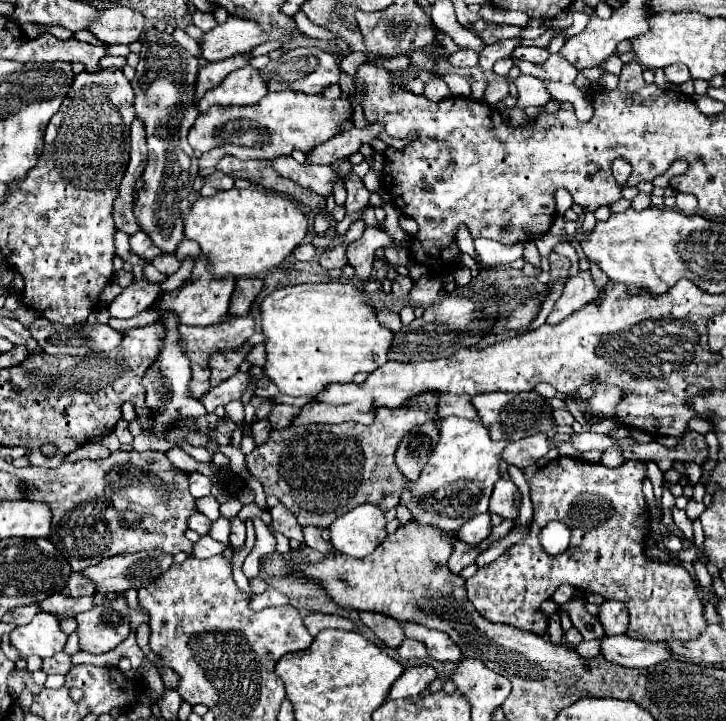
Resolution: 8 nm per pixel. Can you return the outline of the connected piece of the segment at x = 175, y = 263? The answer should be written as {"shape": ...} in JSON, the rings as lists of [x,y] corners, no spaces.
{"shape":[[[163,253],[163,255],[157,255],[153,261],[151,261],[161,273],[165,273],[165,275],[173,275],[179,267],[181,267],[181,261],[177,259],[177,255],[175,253]]]}

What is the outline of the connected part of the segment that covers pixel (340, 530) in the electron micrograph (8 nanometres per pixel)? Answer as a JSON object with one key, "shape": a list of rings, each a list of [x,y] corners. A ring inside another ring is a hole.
{"shape":[[[369,503],[337,517],[329,527],[329,541],[333,549],[357,559],[369,555],[385,537],[385,515],[379,507]]]}

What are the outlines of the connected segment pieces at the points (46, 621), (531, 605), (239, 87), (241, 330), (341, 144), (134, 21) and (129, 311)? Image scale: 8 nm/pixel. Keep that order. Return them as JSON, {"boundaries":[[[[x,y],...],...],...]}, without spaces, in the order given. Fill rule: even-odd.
{"boundaries":[[[[39,613],[23,627],[15,627],[9,635],[9,643],[25,657],[39,655],[51,657],[63,651],[67,635],[59,629],[59,619],[51,613]]],[[[557,457],[545,467],[539,467],[539,471],[535,471],[529,481],[533,519],[529,523],[527,537],[511,545],[501,557],[477,569],[477,573],[471,579],[467,579],[467,597],[471,599],[475,609],[493,623],[515,625],[523,631],[543,635],[547,627],[547,617],[540,611],[540,606],[553,597],[555,589],[561,583],[569,583],[571,587],[583,593],[601,593],[605,599],[625,603],[629,609],[627,635],[633,639],[687,641],[699,635],[703,627],[707,627],[707,623],[703,619],[703,605],[699,603],[699,597],[695,593],[696,585],[693,578],[679,565],[655,563],[645,555],[645,541],[649,537],[649,509],[645,495],[641,491],[643,477],[645,477],[643,461],[623,461],[623,465],[609,469],[601,463]],[[549,521],[563,521],[571,529],[569,549],[557,557],[549,555],[539,541],[539,533]]],[[[251,65],[235,69],[229,73],[223,83],[201,99],[199,113],[207,111],[211,105],[255,105],[267,95],[267,81],[261,77],[261,69]]],[[[229,317],[227,321],[215,325],[215,327],[191,327],[191,325],[179,325],[177,327],[179,331],[179,341],[181,341],[181,347],[185,351],[185,355],[189,357],[191,361],[191,383],[187,387],[189,395],[199,399],[201,395],[205,395],[209,391],[209,357],[213,353],[219,353],[219,351],[225,351],[225,349],[231,349],[231,351],[237,351],[253,333],[255,333],[255,323],[253,323],[253,317]]],[[[369,127],[369,129],[351,129],[347,133],[339,133],[331,137],[329,141],[321,143],[315,147],[315,151],[307,153],[307,163],[315,165],[333,165],[337,159],[347,159],[351,153],[359,151],[361,143],[371,143],[377,137],[379,127]]],[[[111,7],[89,21],[87,29],[105,45],[129,45],[143,33],[145,19],[129,7]]],[[[139,271],[139,275],[135,275],[135,283],[125,287],[121,291],[119,297],[113,299],[113,303],[109,305],[109,313],[111,317],[119,317],[119,319],[129,319],[145,309],[151,307],[151,303],[161,295],[159,283],[149,283],[143,273]]]]}

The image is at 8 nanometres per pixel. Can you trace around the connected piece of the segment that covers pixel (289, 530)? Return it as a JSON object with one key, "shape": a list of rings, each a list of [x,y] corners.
{"shape":[[[279,503],[275,507],[269,509],[271,517],[273,517],[273,531],[283,533],[287,539],[297,539],[303,541],[303,533],[301,533],[301,525],[297,523],[297,519],[291,515],[291,511]]]}

